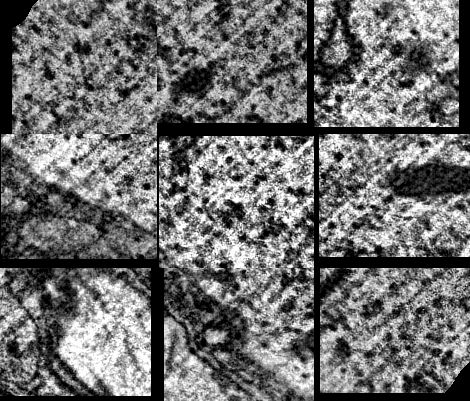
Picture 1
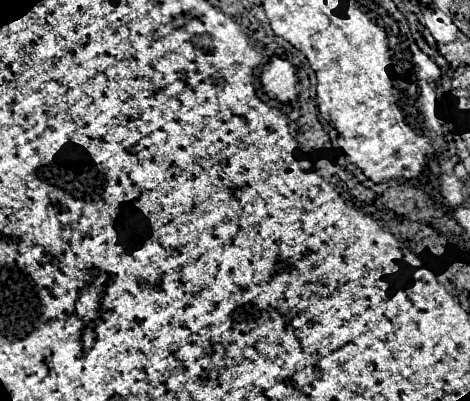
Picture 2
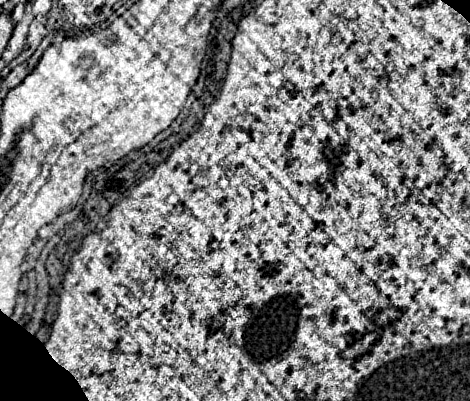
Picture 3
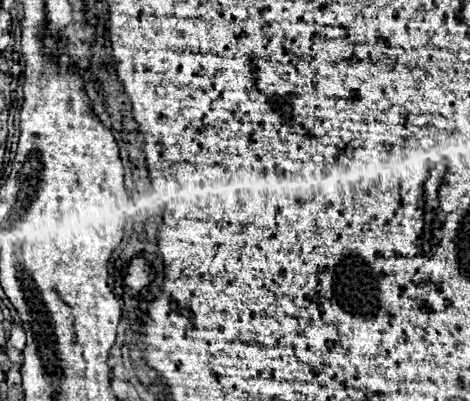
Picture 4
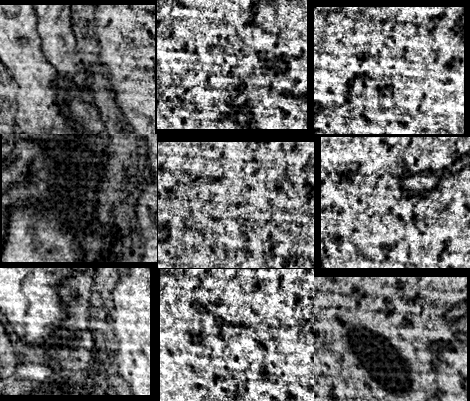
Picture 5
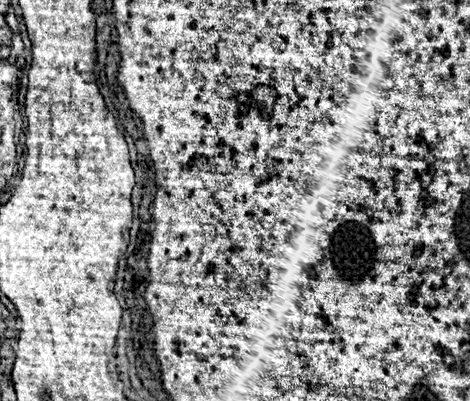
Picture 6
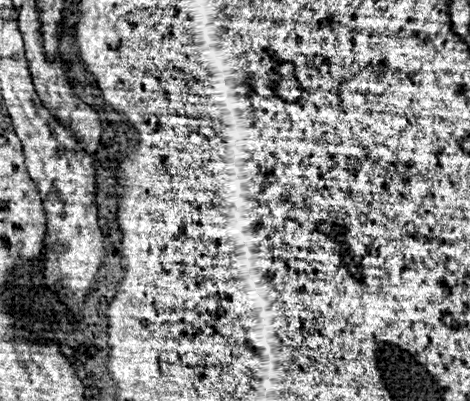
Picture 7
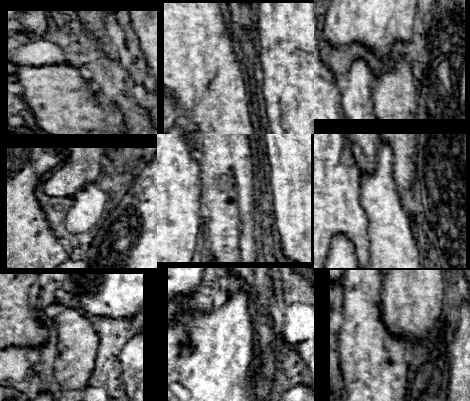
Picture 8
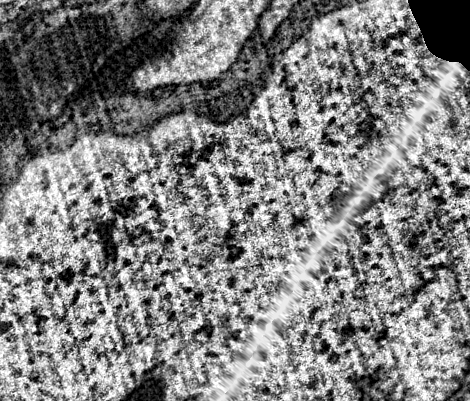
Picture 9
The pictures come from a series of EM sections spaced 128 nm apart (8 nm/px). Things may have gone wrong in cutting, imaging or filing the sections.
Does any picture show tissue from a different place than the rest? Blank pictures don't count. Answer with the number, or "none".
8

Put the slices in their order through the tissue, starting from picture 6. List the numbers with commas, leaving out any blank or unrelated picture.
6, 3, 4, 2, 1, 5, 9, 7

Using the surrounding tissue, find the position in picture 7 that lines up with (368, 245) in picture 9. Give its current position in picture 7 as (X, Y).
(330, 95)

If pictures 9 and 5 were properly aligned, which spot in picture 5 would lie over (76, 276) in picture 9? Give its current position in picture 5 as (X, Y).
(243, 370)

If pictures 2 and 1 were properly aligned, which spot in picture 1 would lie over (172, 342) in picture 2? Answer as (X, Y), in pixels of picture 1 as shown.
(260, 38)

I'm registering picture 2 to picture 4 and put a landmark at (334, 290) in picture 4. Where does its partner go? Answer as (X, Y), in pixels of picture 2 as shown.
(107, 179)

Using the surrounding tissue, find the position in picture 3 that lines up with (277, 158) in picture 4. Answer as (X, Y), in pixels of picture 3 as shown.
(300, 200)

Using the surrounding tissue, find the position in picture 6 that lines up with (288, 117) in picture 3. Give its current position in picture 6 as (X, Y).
(215, 110)

